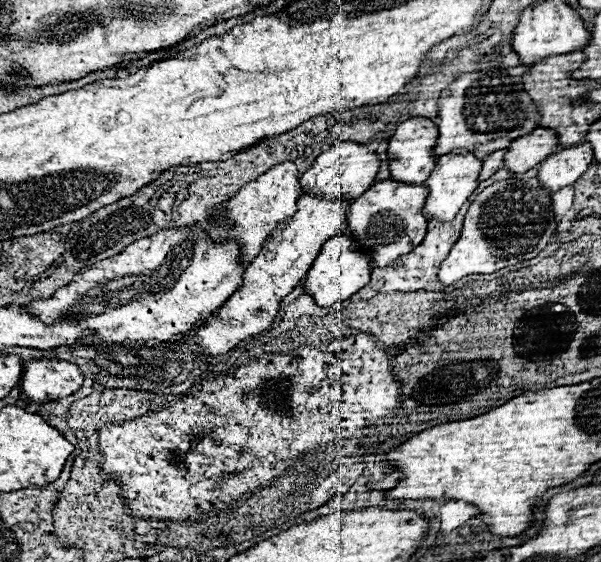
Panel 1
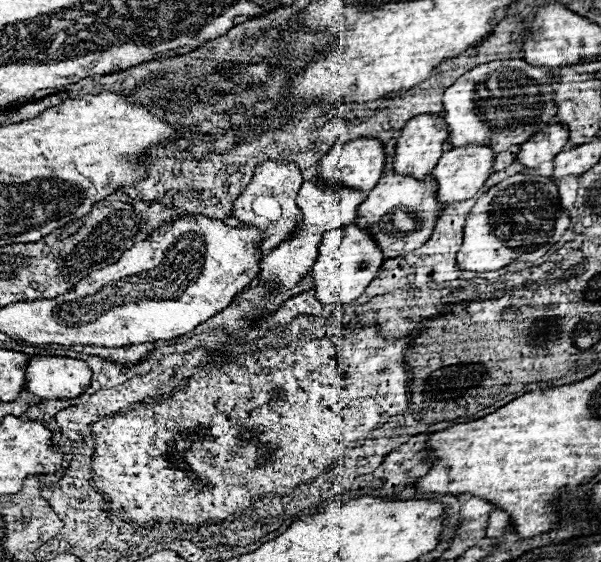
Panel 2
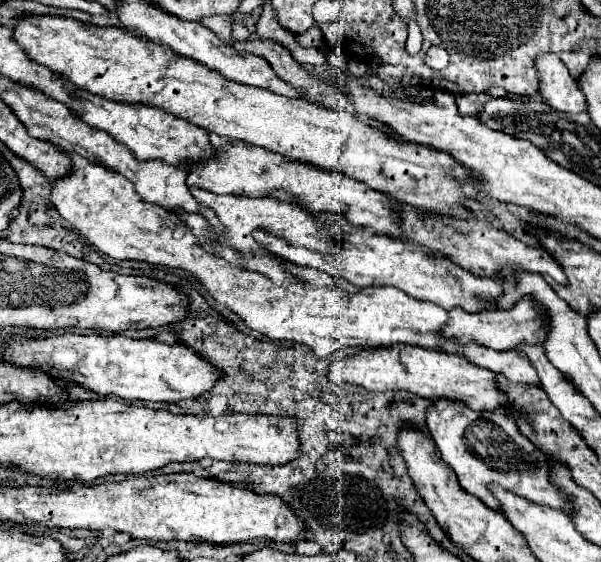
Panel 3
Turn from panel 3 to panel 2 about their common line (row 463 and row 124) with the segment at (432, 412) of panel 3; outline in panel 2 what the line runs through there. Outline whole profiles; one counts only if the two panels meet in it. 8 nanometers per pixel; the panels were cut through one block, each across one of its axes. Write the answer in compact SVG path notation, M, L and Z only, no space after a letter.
M496 60L462 74L444 92L444 120L448 126L446 144L452 148L482 144L496 154L510 146L524 144L534 132L546 126L556 112L550 78L548 68L530 66L524 60Z

